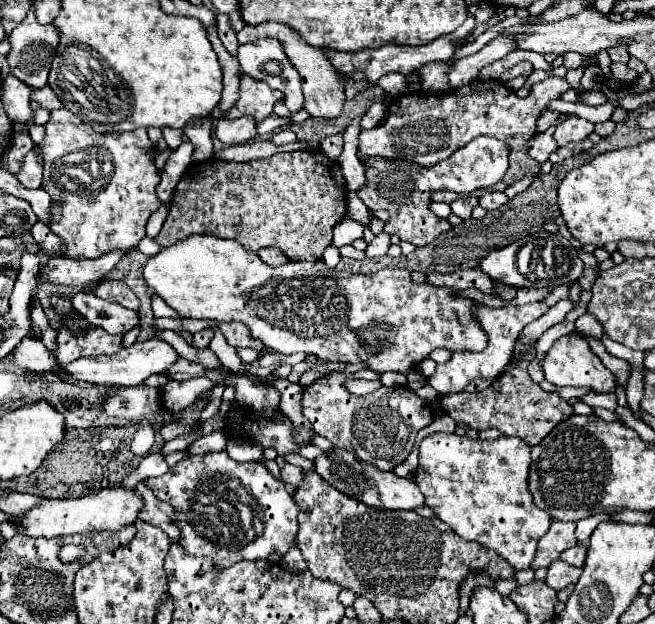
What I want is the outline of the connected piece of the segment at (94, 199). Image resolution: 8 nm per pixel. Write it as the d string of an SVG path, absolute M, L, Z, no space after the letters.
M67 108L53 110L49 122L45 124L43 148L43 188L51 194L53 222L51 230L61 236L67 244L65 254L69 258L99 258L111 250L131 250L146 236L149 217L160 206L155 189L161 175L154 165L155 148L146 128L115 134L97 134L79 116L71 114Z

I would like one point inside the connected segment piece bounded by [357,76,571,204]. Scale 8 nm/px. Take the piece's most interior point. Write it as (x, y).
(422, 127)

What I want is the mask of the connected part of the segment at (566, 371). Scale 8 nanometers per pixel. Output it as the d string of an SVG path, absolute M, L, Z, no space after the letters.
M573 332L573 334L567 334L567 336L559 338L551 346L551 350L545 354L545 360L541 362L541 366L543 366L545 378L551 384L557 384L557 386L587 386L593 392L613 392L615 390L613 372L609 372L601 364L597 354L591 350L589 342L579 332Z

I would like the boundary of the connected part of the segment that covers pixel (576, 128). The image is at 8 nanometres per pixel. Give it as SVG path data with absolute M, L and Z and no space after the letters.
M569 114L555 126L555 140L559 146L567 146L571 142L583 140L593 132L593 124L575 114Z

